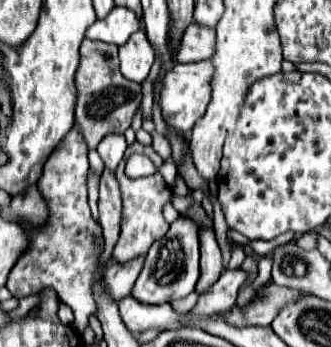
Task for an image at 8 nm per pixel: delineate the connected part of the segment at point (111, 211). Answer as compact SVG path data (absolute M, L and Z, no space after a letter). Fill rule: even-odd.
M107 168L101 174L101 186L99 186L99 224L101 224L103 236L105 236L103 264L107 264L111 258L113 246L119 238L119 226L121 226L119 184L115 180L115 174Z

